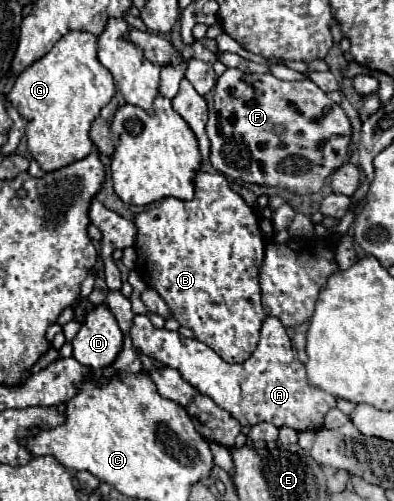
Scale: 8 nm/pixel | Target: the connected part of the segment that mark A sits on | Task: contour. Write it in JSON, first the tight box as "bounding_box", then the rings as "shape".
{"bounding_box":[129,315,335,431],"shape":[[[135,315],[133,317],[133,323],[131,323],[131,331],[129,331],[131,339],[133,339],[133,345],[137,351],[149,355],[151,359],[167,365],[167,367],[173,367],[177,369],[183,379],[187,383],[191,383],[201,395],[207,395],[211,397],[221,409],[225,409],[231,417],[235,417],[241,425],[255,425],[259,421],[267,421],[267,423],[273,423],[275,427],[291,427],[295,431],[319,431],[323,427],[323,419],[327,415],[329,409],[335,407],[335,397],[333,395],[327,395],[325,391],[321,389],[315,389],[307,383],[307,377],[305,377],[305,365],[297,359],[297,351],[291,343],[291,339],[287,337],[287,331],[283,327],[283,323],[277,319],[277,317],[267,317],[263,321],[263,327],[261,327],[261,339],[259,339],[259,345],[255,349],[255,353],[241,365],[231,365],[227,361],[221,361],[221,357],[209,349],[205,343],[197,341],[197,339],[187,339],[183,335],[179,335],[177,331],[167,331],[167,329],[155,329],[149,321],[147,315]]]}

